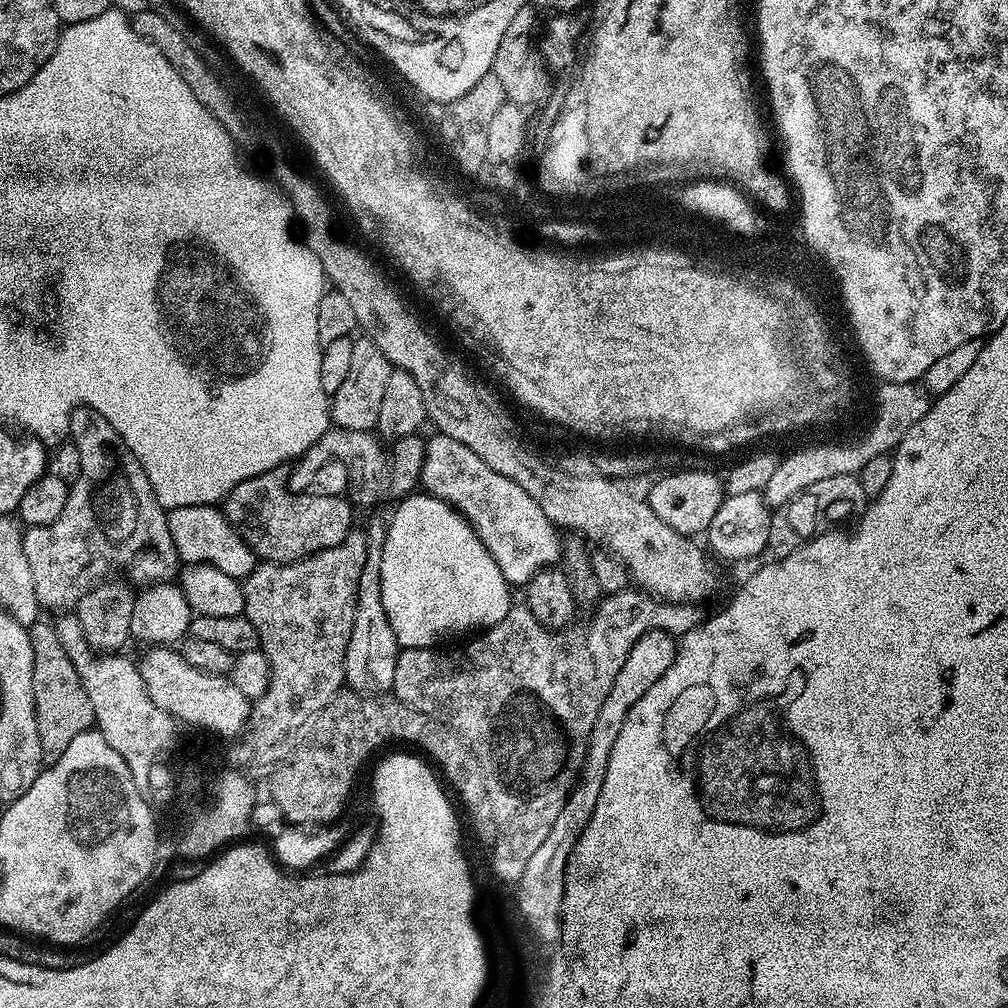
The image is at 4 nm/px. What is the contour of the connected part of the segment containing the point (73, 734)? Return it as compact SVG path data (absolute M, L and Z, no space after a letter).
M37 622L28 628L30 646L34 648L34 710L38 722L38 742L42 742L45 761L51 762L64 753L66 746L97 723L89 695L66 654L52 622Z

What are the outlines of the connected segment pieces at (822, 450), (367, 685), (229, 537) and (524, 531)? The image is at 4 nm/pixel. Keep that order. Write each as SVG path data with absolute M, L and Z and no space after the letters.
M881 383L878 396L874 400L874 414L876 421L855 442L821 442L809 443L800 446L797 452L792 452L788 457L777 463L774 474L766 482L762 489L762 495L769 505L779 506L790 502L806 486L814 486L814 482L822 482L826 478L838 478L839 476L856 476L867 466L871 460L876 460L880 455L891 453L906 438L910 426L918 422L928 413L930 396L919 383L890 384Z
M383 519L381 521L372 520L368 524L368 528L366 527L368 542L366 566L362 566L362 578L358 578L354 630L350 630L350 642L346 646L346 658L344 659L344 678L347 687L353 692L362 692L366 696L391 693L398 651L394 630L390 630L390 622L386 618L386 610L382 606L380 567L382 566L385 531L386 524Z
M207 504L175 505L167 513L167 525L174 541L176 555L183 563L208 563L239 580L248 576L256 567L258 558L249 550L219 507Z
M432 434L425 443L424 465L421 468L419 483L429 496L436 496L452 505L468 525L475 530L486 550L498 562L509 585L527 585L536 572L542 568L555 565L561 559L561 537L542 508L518 482L502 478L474 450L454 442L454 438Z

